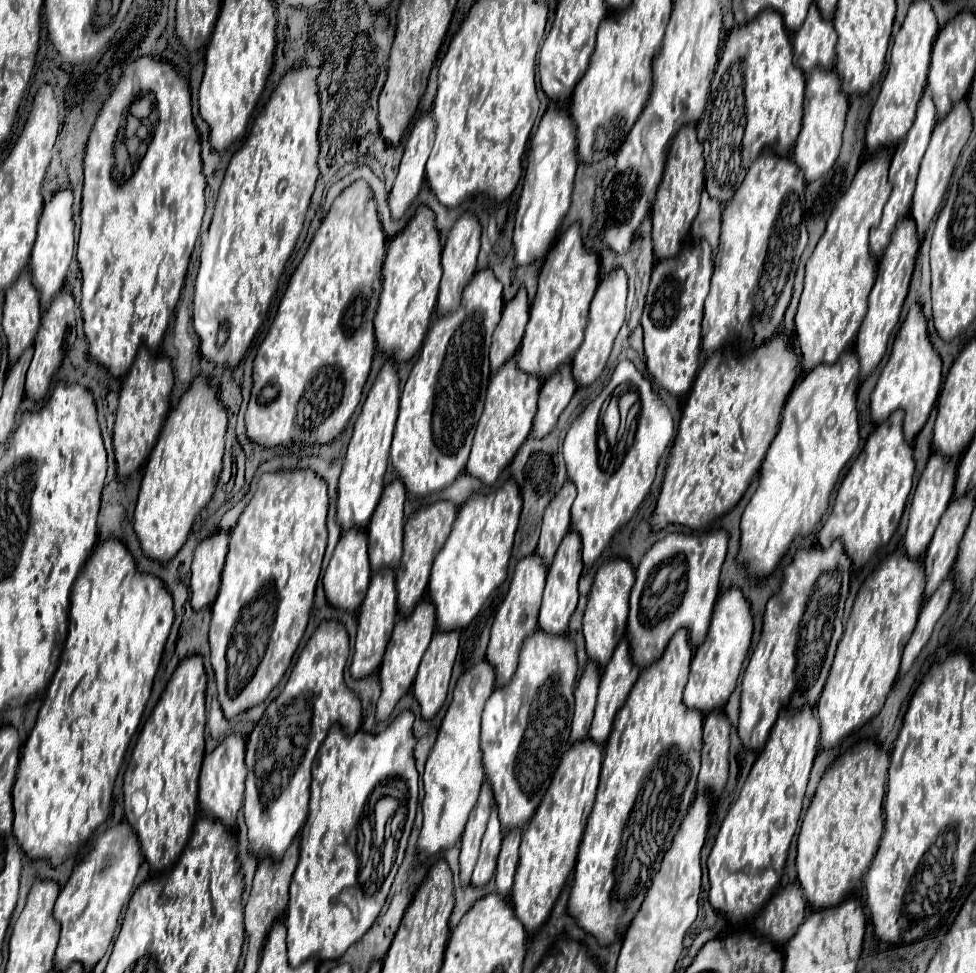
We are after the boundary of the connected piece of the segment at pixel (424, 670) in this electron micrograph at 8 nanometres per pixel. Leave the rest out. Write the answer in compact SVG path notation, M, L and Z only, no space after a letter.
M437 631L421 659L413 695L421 705L423 719L431 719L445 703L451 669L459 649L459 631Z

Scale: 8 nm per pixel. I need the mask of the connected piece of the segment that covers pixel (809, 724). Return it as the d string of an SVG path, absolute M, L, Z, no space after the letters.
M781 709L767 745L759 753L739 799L723 819L707 859L711 883L709 901L715 911L735 921L743 915L759 911L773 895L783 873L789 843L799 823L805 787L817 749L819 721L813 715L813 709Z

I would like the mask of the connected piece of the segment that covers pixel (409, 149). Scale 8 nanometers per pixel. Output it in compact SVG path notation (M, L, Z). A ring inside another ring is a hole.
M431 113L419 115L415 121L407 141L405 141L405 153L399 165L399 173L395 179L395 185L389 195L389 207L393 219L401 219L411 205L411 201L417 197L423 181L425 181L425 163L429 157L429 151L433 147L435 139L435 121Z

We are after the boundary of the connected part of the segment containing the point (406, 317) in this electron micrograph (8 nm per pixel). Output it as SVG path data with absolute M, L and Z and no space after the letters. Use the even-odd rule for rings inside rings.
M421 205L409 219L405 229L397 233L389 245L383 263L383 291L375 315L375 339L381 351L389 351L399 361L409 361L421 347L429 327L433 307L437 303L441 279L441 243L435 229L435 215Z

